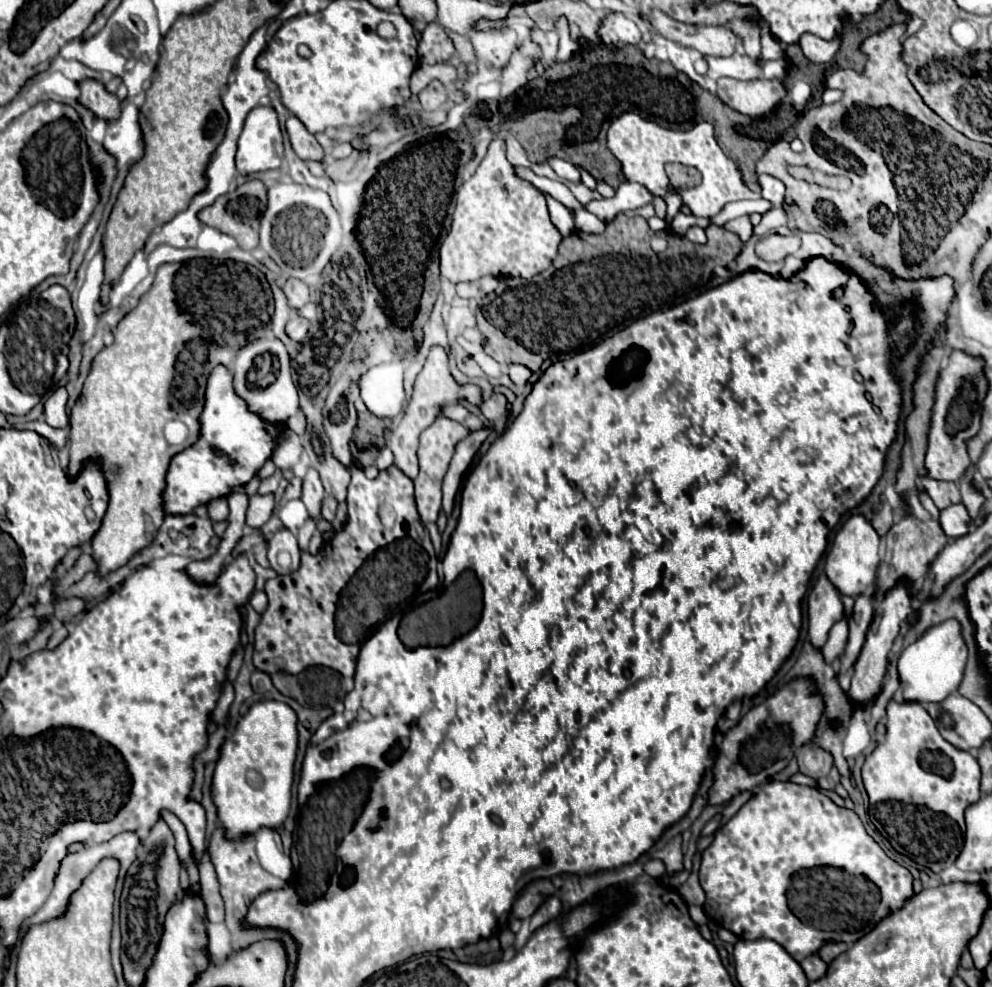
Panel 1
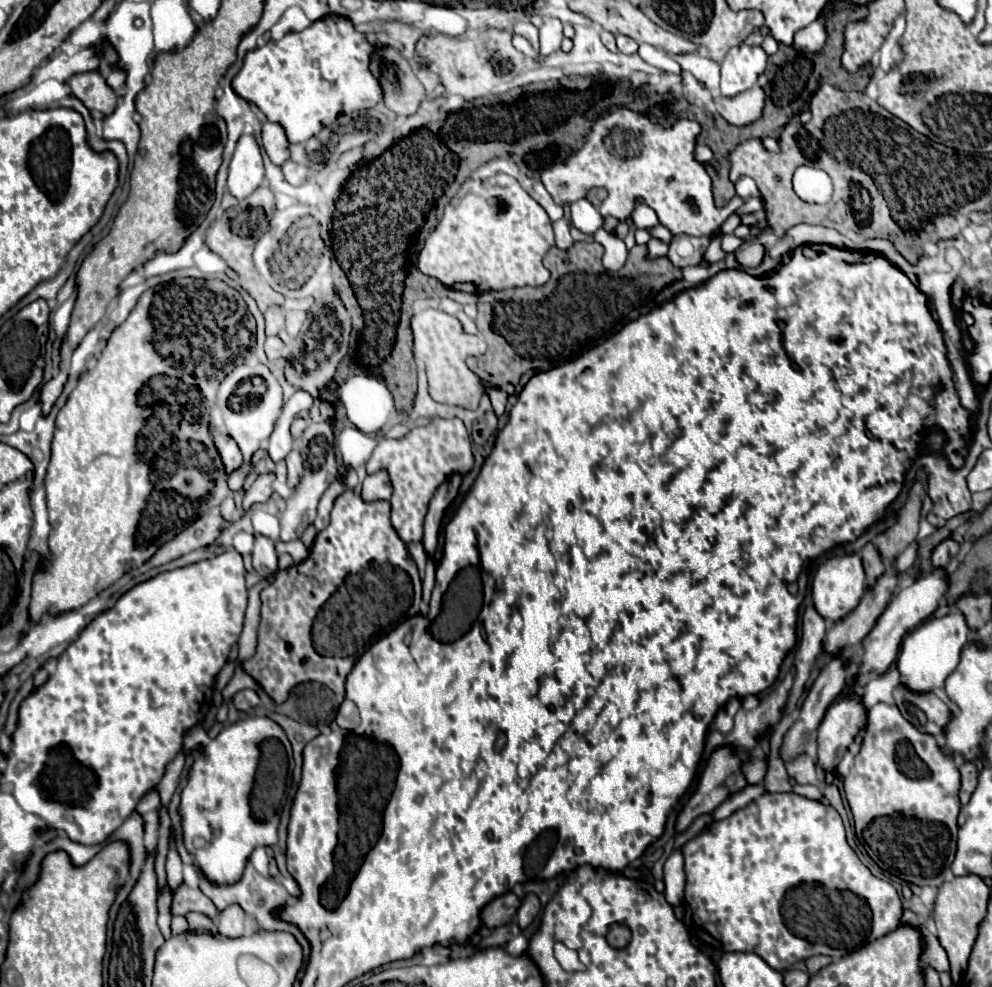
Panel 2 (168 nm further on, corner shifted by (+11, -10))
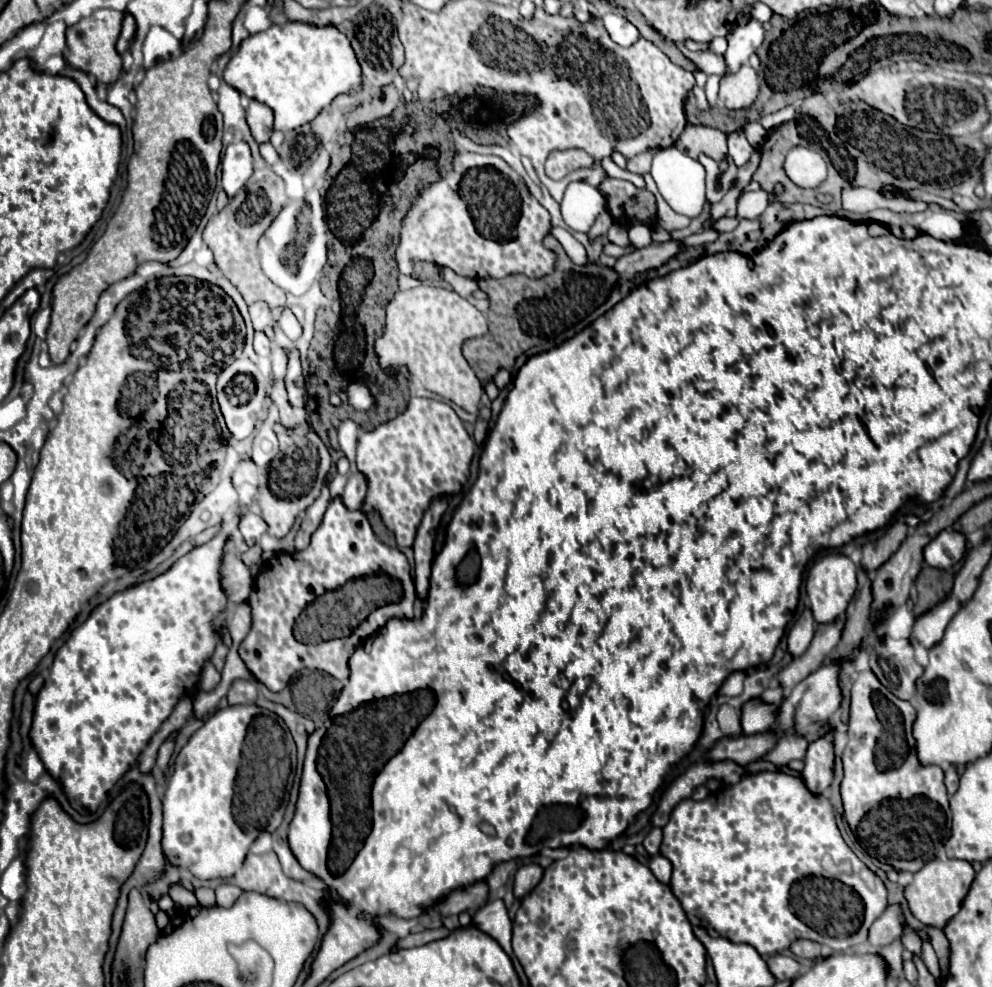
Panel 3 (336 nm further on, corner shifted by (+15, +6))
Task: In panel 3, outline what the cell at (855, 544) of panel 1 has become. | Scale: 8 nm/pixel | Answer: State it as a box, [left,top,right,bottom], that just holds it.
[806,554,856,622]

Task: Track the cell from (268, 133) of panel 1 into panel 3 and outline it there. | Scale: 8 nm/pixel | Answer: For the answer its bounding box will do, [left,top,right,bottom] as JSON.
[222,140,252,200]

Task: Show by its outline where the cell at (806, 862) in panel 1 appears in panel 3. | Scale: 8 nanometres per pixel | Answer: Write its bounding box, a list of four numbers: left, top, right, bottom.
[660,772,888,956]

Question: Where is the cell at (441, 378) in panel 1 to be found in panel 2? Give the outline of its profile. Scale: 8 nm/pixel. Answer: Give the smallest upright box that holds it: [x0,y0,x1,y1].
[362,472,392,502]

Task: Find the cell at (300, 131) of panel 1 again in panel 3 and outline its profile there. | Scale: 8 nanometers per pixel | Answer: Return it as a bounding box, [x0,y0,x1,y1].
[246,100,274,144]

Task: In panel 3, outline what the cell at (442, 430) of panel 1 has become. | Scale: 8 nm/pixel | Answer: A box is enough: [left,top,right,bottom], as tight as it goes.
[356,398,474,546]

